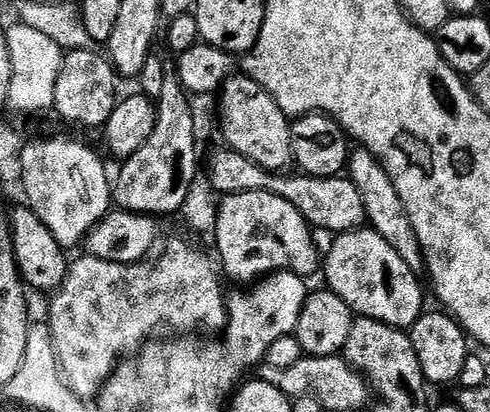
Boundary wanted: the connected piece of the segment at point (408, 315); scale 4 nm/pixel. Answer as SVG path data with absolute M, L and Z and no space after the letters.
M371 228L361 230L349 230L337 235L333 239L330 251L324 254L324 274L326 270L325 285L333 294L340 296L348 304L355 315L364 318L375 318L386 322L389 326L395 326L398 330L409 331L411 326L424 312L422 306L422 286L418 283L419 275L408 266L407 261L396 252L384 237Z

